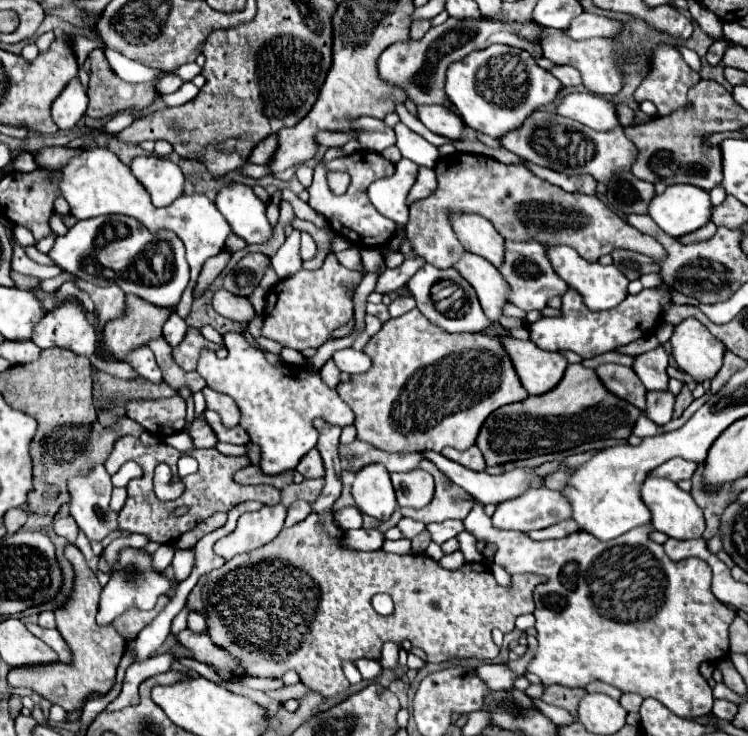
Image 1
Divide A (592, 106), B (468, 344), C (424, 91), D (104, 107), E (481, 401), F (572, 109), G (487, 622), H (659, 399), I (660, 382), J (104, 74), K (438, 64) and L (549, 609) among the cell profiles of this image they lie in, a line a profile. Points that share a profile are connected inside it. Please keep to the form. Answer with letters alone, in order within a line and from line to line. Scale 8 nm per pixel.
A F
B E
C K
D J
G
H
I
L

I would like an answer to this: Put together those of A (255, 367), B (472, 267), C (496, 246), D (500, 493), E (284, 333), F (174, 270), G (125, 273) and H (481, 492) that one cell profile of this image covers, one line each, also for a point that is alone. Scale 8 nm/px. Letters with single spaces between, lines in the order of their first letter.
A
B
C
D H
E
F G

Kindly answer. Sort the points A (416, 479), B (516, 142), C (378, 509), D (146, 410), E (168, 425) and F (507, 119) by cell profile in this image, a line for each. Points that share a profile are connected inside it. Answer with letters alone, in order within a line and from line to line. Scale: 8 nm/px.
A
B
C
D E
F

